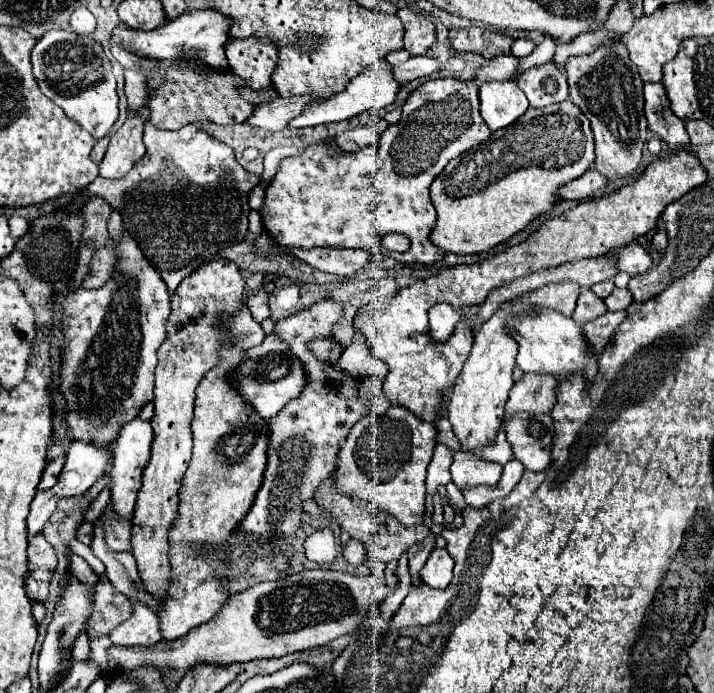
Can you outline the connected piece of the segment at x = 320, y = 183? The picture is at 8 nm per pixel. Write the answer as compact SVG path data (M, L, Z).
M455 77L431 79L417 87L403 107L401 121L383 131L377 147L365 147L357 153L337 151L337 157L333 157L327 155L325 145L313 143L299 157L281 161L277 175L265 189L265 201L259 211L263 227L281 247L311 249L349 245L349 249L365 249L371 253L375 249L383 251L381 239L387 233L401 233L409 237L411 249L407 253L387 251L385 255L405 265L433 265L445 257L445 251L429 241L429 233L437 221L437 213L429 199L429 185L451 159L489 139L491 131L479 113L479 85Z

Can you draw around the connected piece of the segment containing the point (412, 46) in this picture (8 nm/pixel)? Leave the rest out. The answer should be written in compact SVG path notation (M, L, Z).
M399 9L397 17L405 25L405 37L403 37L405 49L413 57L425 55L431 49L431 45L435 43L435 39L437 39L435 25L425 15L419 15L419 13L411 11L411 9Z

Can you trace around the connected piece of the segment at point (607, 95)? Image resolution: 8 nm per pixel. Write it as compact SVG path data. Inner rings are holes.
M621 43L599 47L597 51L581 57L569 57L565 63L569 99L581 107L591 121L595 133L595 169L609 181L631 177L639 163L643 145L647 141L647 119L643 113L643 81L637 67L629 59Z

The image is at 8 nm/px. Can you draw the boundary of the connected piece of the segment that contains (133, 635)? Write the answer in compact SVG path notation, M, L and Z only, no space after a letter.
M131 599L131 609L133 611L129 619L111 631L109 639L113 641L113 645L121 645L121 647L157 645L161 641L157 613L137 599Z

